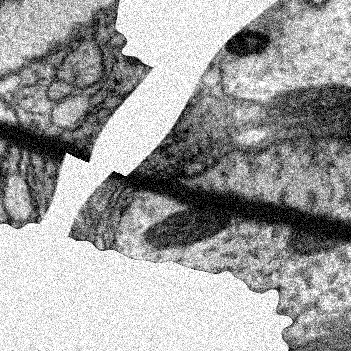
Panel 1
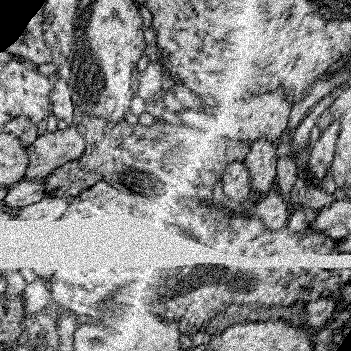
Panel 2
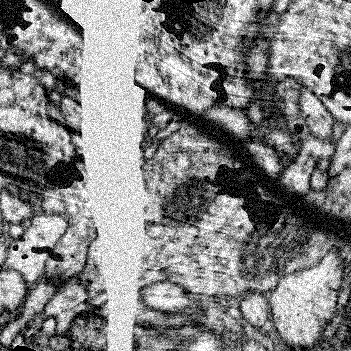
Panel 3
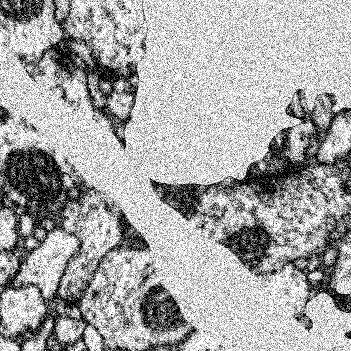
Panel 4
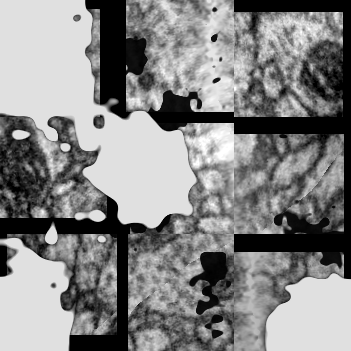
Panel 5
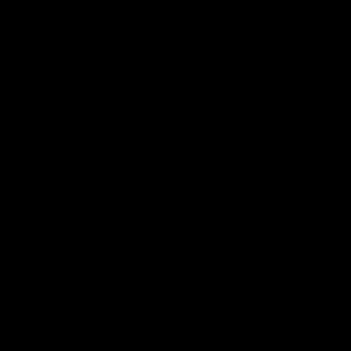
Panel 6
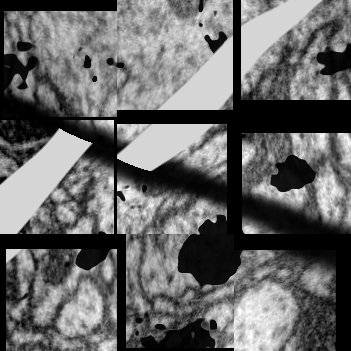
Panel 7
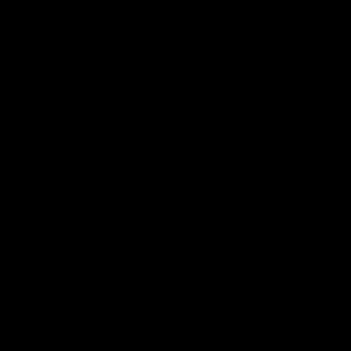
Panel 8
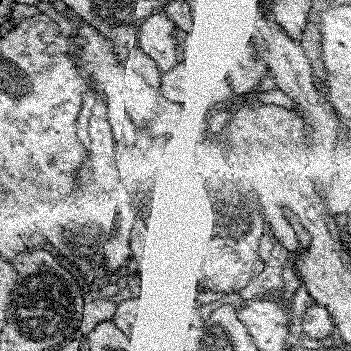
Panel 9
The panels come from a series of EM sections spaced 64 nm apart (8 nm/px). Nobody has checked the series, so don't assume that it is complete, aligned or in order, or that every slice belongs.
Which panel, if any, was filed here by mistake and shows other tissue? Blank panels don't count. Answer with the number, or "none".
1

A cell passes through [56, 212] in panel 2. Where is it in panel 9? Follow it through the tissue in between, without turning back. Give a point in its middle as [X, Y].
[318, 323]

